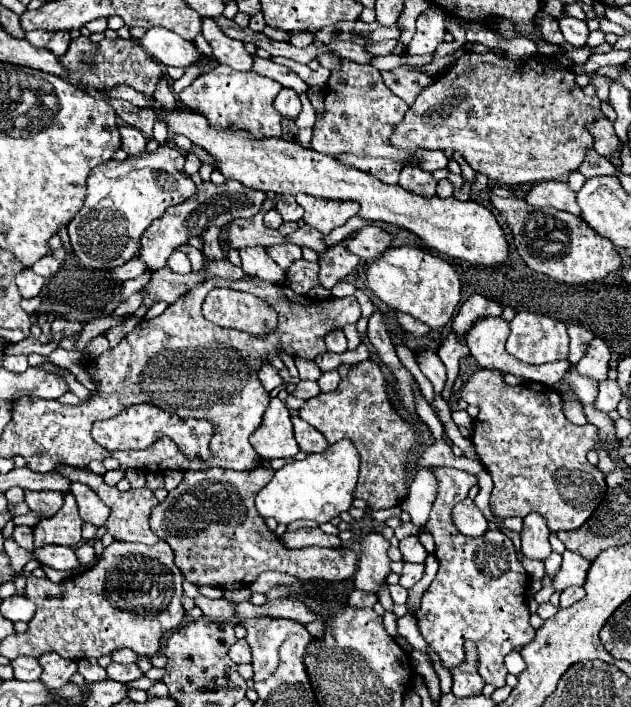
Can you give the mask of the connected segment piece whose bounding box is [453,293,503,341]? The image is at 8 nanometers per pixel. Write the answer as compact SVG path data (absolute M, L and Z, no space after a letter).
M471 295L457 311L457 317L453 319L453 333L459 341L465 341L467 331L483 317L499 317L503 307L491 299L485 299L483 295Z

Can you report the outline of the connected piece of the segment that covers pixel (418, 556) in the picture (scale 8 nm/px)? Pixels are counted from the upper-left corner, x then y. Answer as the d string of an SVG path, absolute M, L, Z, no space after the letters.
M415 535L399 541L399 551L401 551L405 563L425 563L425 559L427 559L427 551L423 549L423 545L419 543L419 537L415 537Z

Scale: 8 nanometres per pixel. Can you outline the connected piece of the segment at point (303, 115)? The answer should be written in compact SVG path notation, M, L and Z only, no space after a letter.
M306 94L300 96L302 111L295 121L298 129L313 127L316 122L315 111Z

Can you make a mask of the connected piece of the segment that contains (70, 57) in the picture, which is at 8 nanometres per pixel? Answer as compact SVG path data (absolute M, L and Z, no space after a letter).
M89 37L89 55L85 55L83 39L73 39L67 55L63 55L61 59L63 63L67 63L67 67L71 67L71 71L75 71L75 79L83 79L83 83L91 83L91 87L99 87L99 91L109 91L111 87L117 87L119 83L127 83L129 87L135 87L137 91L143 91L145 95L153 95L155 85L165 69L151 55L147 55L141 49L141 45L133 39L93 41Z

